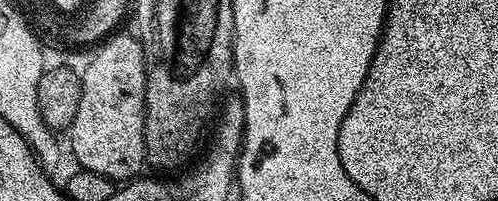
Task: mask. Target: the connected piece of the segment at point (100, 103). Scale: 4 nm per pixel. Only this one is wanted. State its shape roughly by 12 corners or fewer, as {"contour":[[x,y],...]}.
{"contour":[[102,47],[70,130],[76,165],[145,168],[142,59]]}

